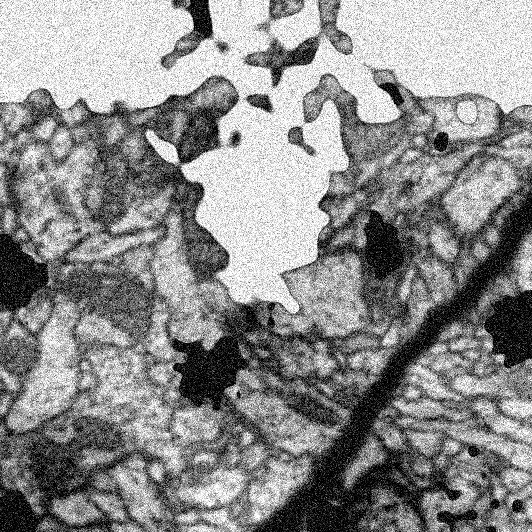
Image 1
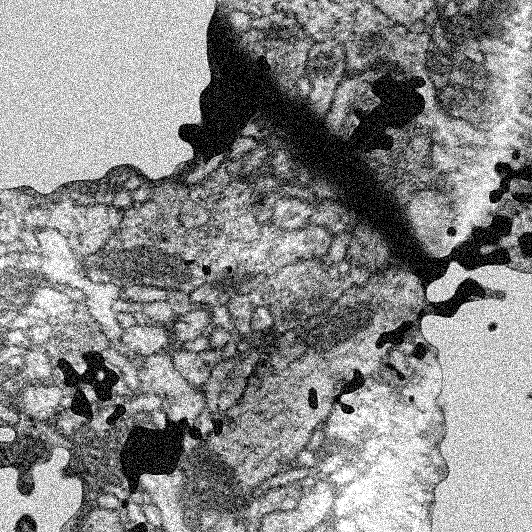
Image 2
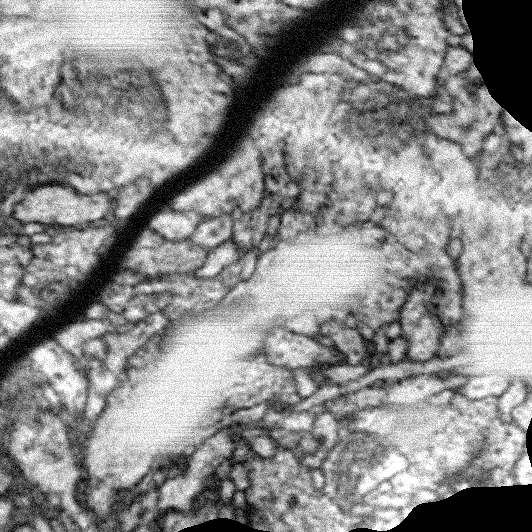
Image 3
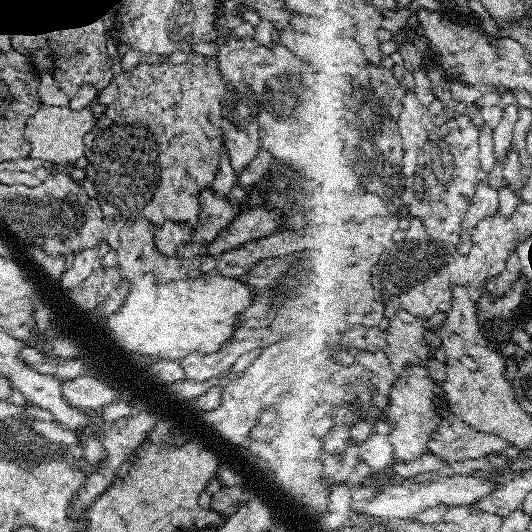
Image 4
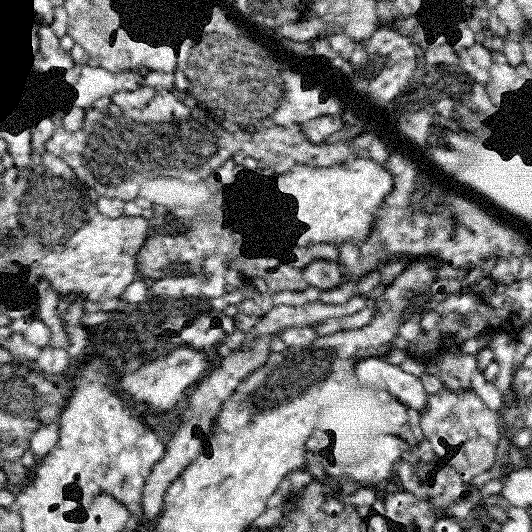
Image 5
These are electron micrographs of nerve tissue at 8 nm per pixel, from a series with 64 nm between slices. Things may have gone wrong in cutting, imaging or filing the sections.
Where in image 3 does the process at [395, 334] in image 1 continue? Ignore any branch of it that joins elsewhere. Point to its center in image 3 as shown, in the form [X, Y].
[180, 227]

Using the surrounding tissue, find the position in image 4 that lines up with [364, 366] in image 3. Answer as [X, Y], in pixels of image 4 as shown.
[320, 480]

